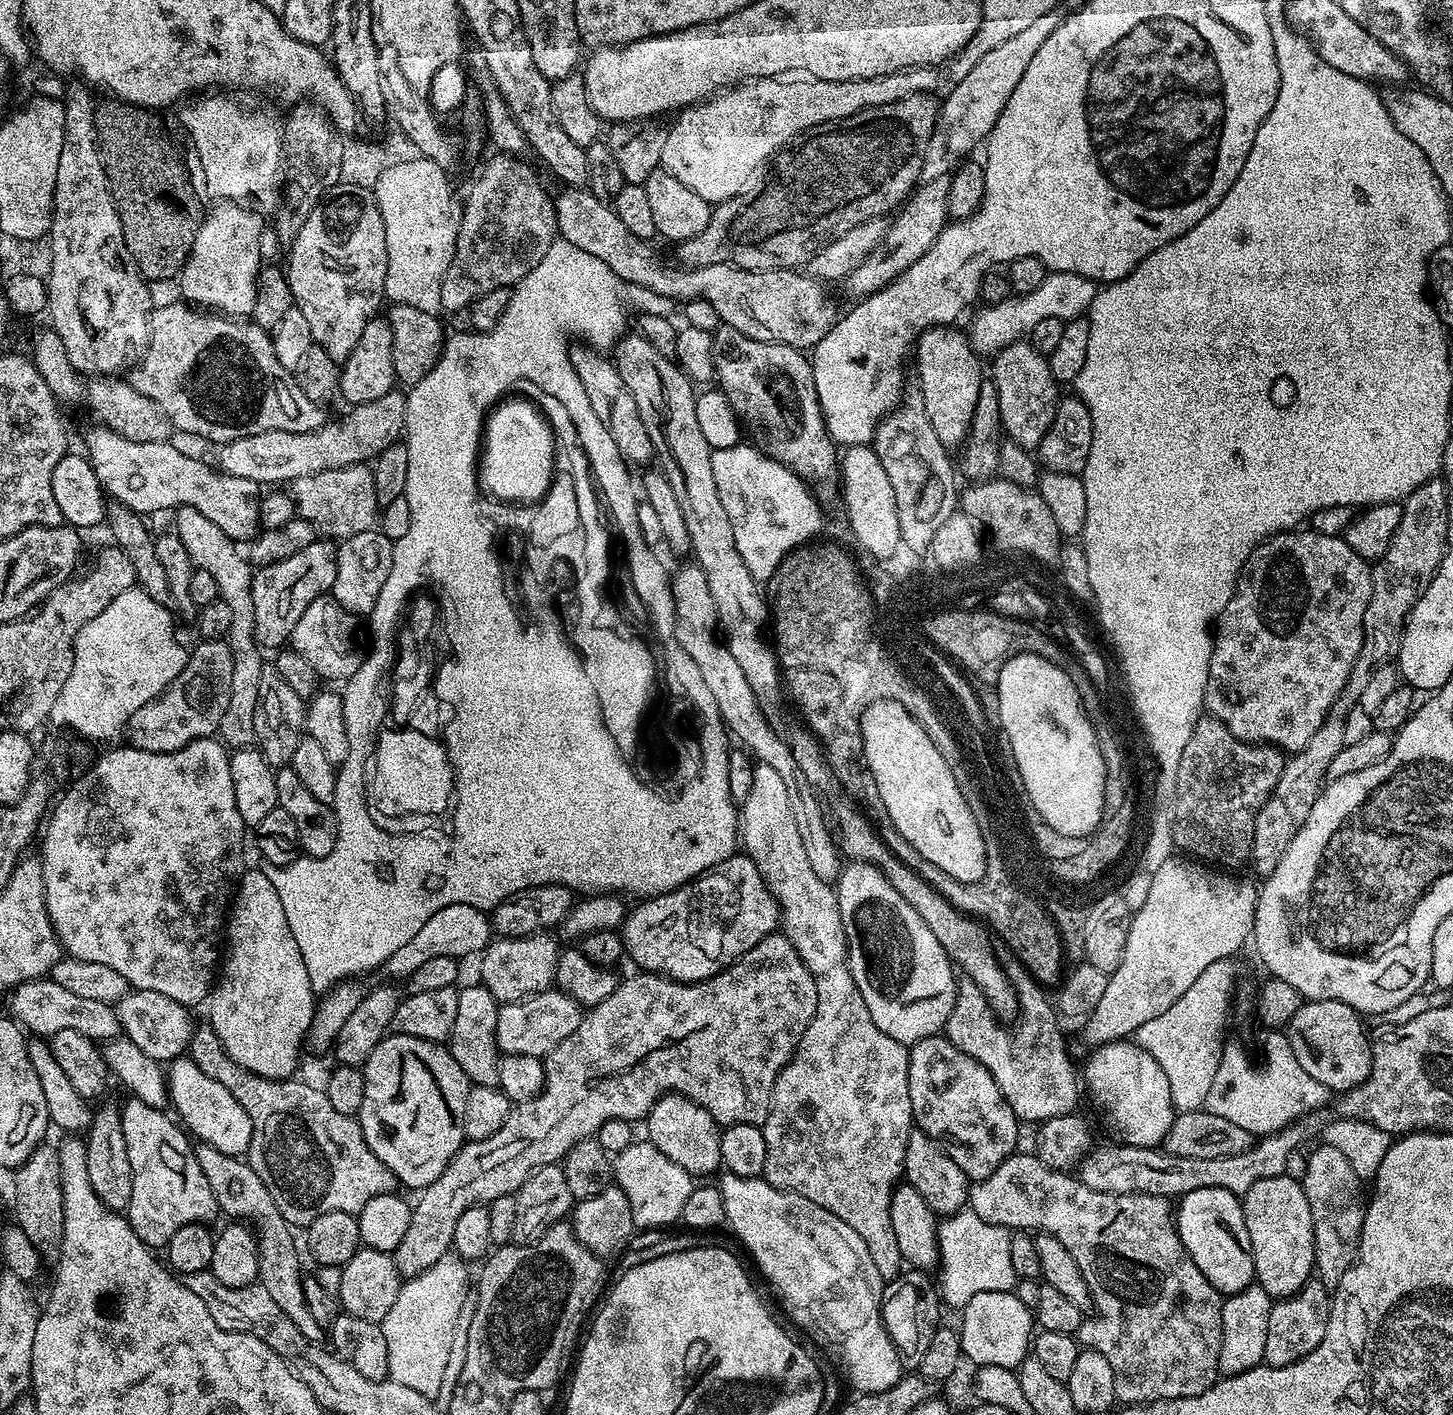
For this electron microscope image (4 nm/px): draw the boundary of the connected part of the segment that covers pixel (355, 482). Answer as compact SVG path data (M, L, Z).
M367 463L351 464L338 470L322 470L318 474L293 480L290 495L295 501L299 519L309 520L317 533L336 542L354 534L373 531L377 527L378 513L382 508L374 490L374 474Z

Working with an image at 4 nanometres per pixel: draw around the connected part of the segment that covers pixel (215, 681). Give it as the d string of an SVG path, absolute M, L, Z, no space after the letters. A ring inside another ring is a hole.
M201 639L196 649L191 649L184 668L170 682L170 686L156 699L142 706L128 719L126 729L127 743L131 747L143 752L177 752L195 740L207 740L215 737L220 731L222 714L226 714L226 705L230 702L230 685L232 685L232 672L234 671L234 658L230 658L230 646L227 639L206 640Z

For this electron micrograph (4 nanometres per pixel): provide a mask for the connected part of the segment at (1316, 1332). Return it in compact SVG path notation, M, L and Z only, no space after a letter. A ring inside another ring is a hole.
M1320 1279L1307 1280L1292 1296L1277 1300L1270 1310L1270 1322L1266 1326L1266 1350L1264 1364L1269 1368L1290 1366L1306 1354L1310 1354L1326 1338L1326 1326L1330 1322L1332 1309L1332 1292Z

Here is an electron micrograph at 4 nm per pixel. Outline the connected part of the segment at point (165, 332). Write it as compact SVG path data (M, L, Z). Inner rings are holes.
M187 302L179 303L164 304L161 308L159 305L155 309L148 347L131 369L133 372L130 375L134 390L153 400L175 431L177 428L180 432L201 436L204 440L227 442L270 430L316 432L326 423L325 409L306 398L295 375L288 372L282 362L278 362L272 337L265 329L248 318L221 316L207 310L197 310Z

